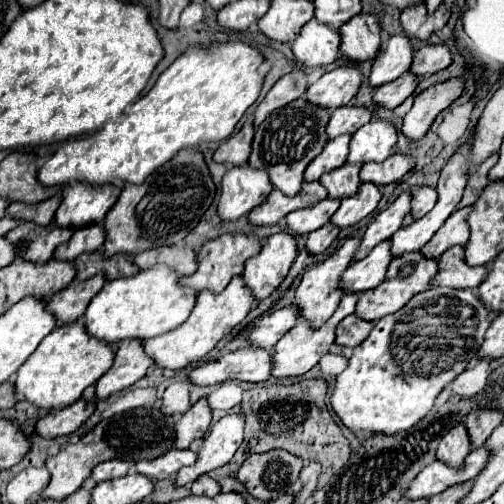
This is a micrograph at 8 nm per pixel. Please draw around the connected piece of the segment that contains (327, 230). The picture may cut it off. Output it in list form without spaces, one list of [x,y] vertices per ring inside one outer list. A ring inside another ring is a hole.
[[[326,223],[324,227],[320,227],[318,231],[312,231],[312,233],[308,235],[308,241],[306,241],[306,251],[308,251],[310,255],[324,253],[324,251],[332,245],[332,241],[336,239],[336,235],[338,235],[338,233],[340,233],[340,229],[336,229],[334,225]]]

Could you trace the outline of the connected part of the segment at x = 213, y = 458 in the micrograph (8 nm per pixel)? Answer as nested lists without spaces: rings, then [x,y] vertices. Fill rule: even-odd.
[[[244,413],[224,415],[204,437],[196,463],[192,467],[180,469],[180,473],[176,475],[176,485],[192,483],[200,475],[224,467],[234,457],[244,439],[244,419]]]

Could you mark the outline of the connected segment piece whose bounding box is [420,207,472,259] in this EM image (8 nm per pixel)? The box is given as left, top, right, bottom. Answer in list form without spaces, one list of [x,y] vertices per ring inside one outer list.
[[[462,207],[458,211],[454,211],[448,221],[434,233],[434,237],[428,241],[428,245],[424,245],[424,249],[420,249],[426,257],[434,257],[438,259],[448,247],[454,245],[466,245],[468,237],[470,237],[470,227],[468,227],[468,213],[472,213],[472,207]]]

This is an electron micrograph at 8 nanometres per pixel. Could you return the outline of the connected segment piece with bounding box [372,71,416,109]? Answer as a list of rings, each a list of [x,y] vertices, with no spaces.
[[[406,71],[396,81],[390,81],[378,87],[372,101],[384,109],[396,109],[400,103],[404,103],[414,93],[414,89],[416,89],[416,77]]]

